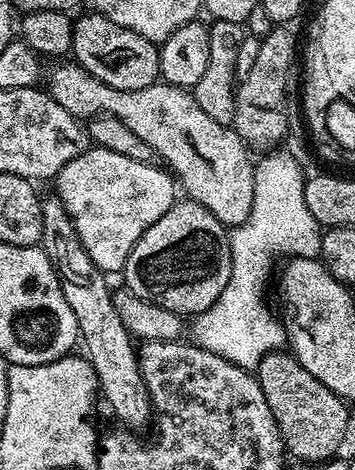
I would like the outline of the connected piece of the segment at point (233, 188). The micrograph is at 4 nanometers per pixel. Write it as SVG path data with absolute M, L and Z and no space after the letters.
M60 62L46 76L46 91L71 116L91 118L98 115L118 118L142 142L148 143L157 157L170 169L187 199L196 201L225 226L244 224L254 202L254 160L248 157L249 145L236 133L235 127L214 122L187 88L157 82L146 90L114 90L98 82L75 62Z

